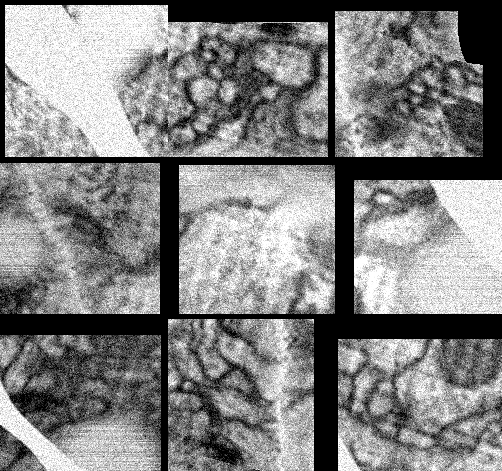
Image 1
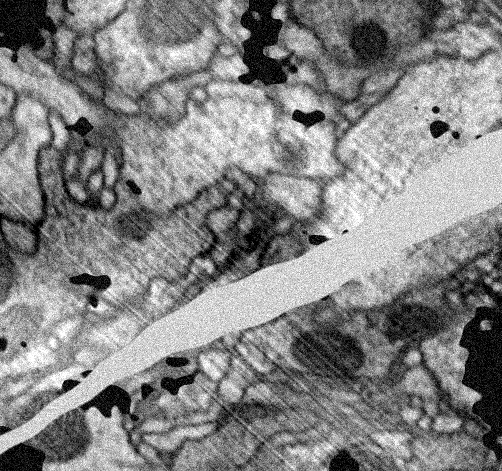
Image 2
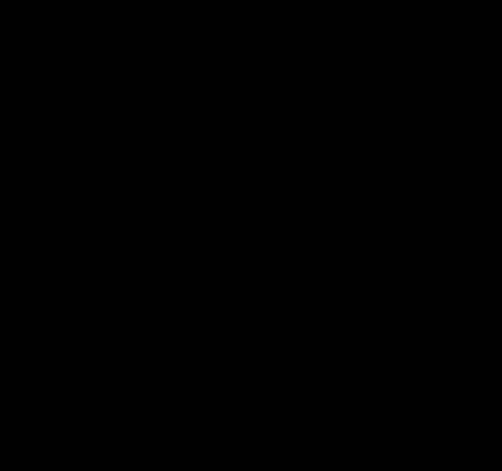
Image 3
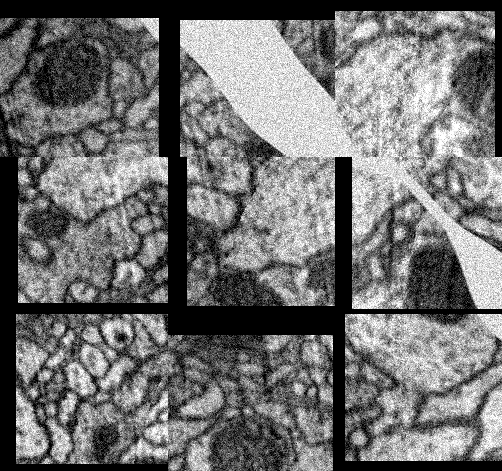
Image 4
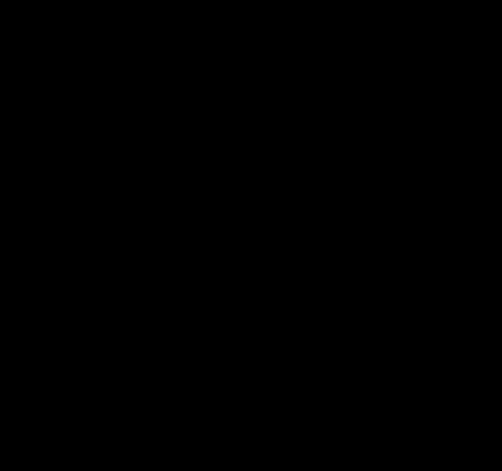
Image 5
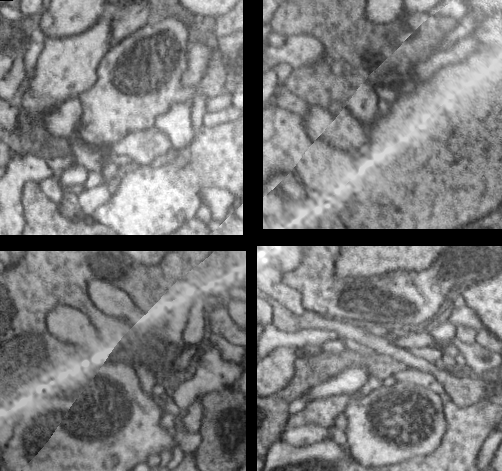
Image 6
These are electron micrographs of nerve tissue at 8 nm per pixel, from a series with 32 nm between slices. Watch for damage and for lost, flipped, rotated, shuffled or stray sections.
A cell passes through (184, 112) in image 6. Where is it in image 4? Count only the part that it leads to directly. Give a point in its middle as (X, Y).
(94, 140)

